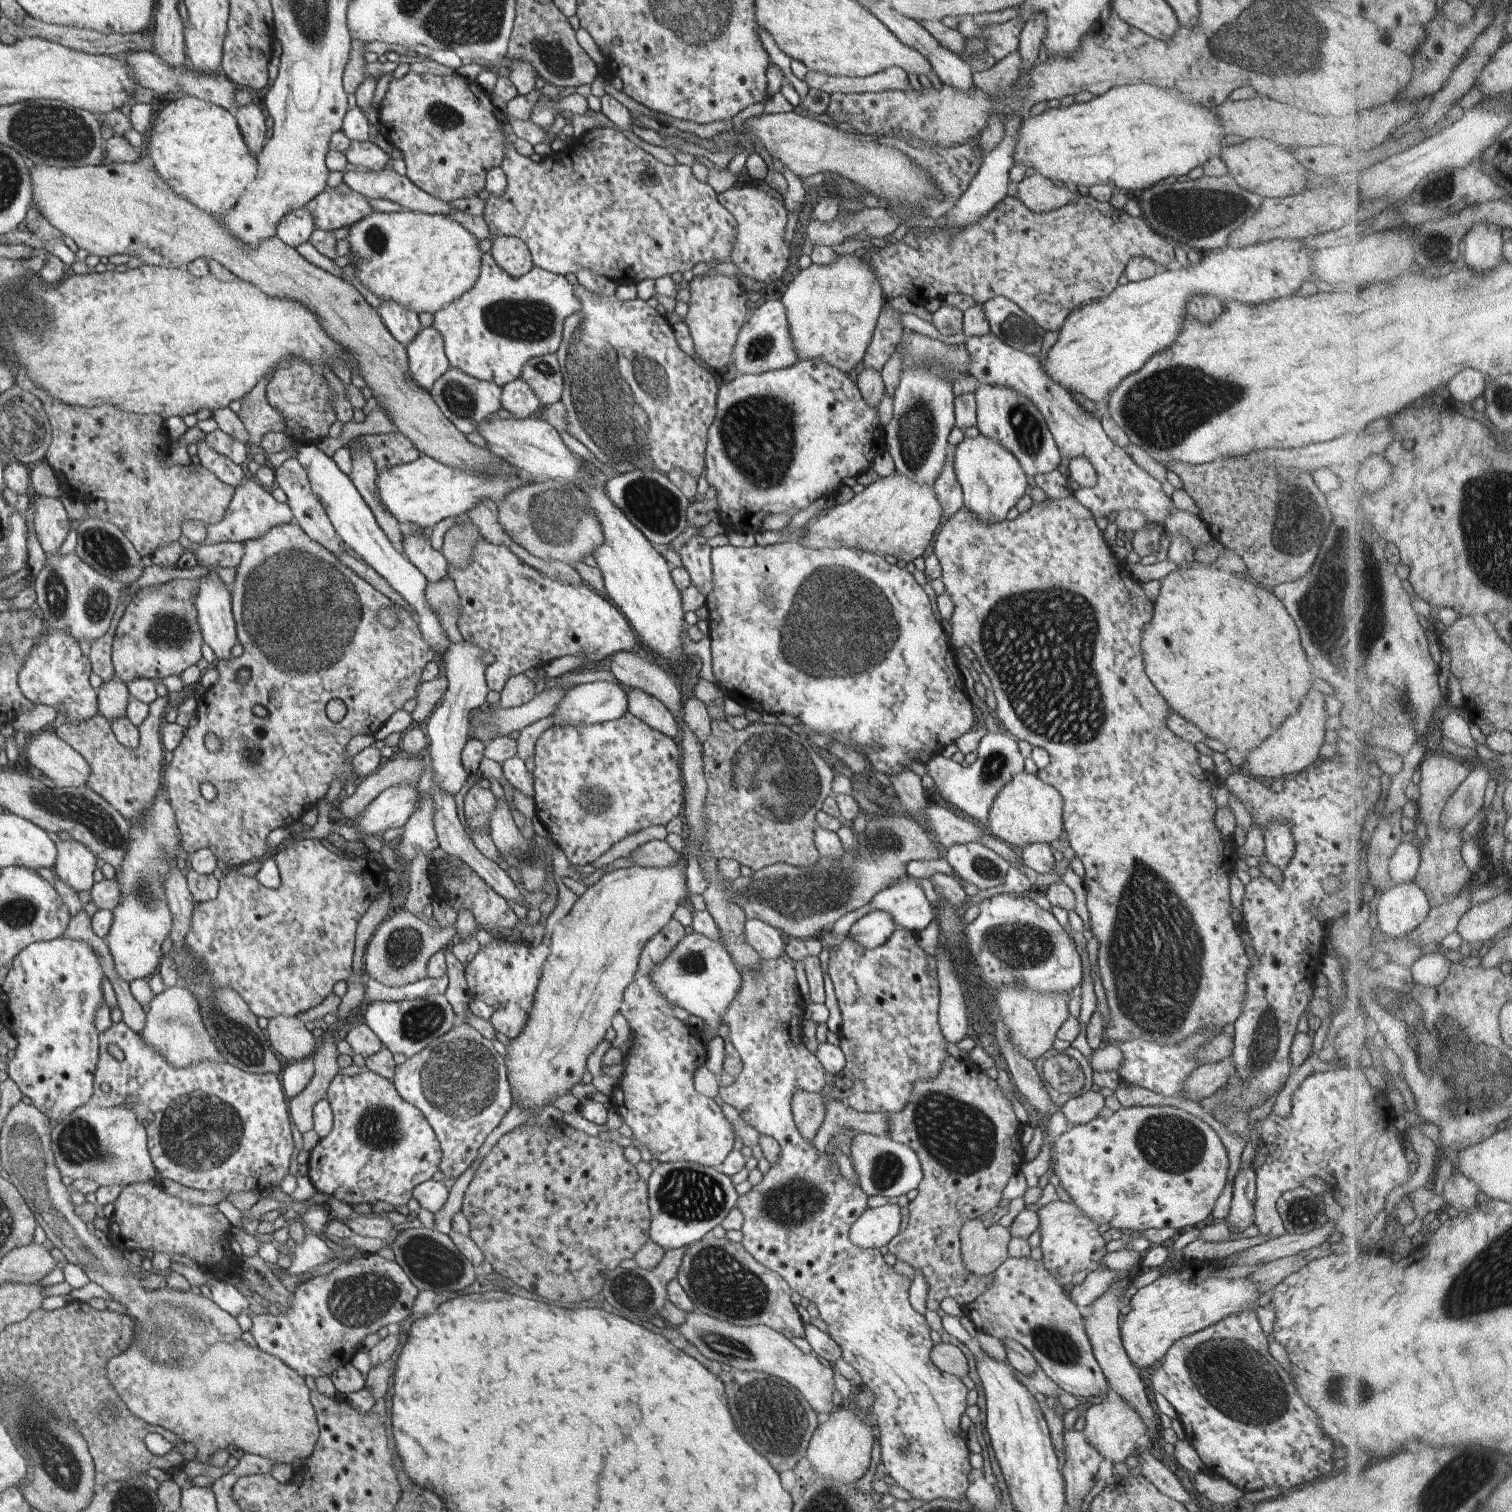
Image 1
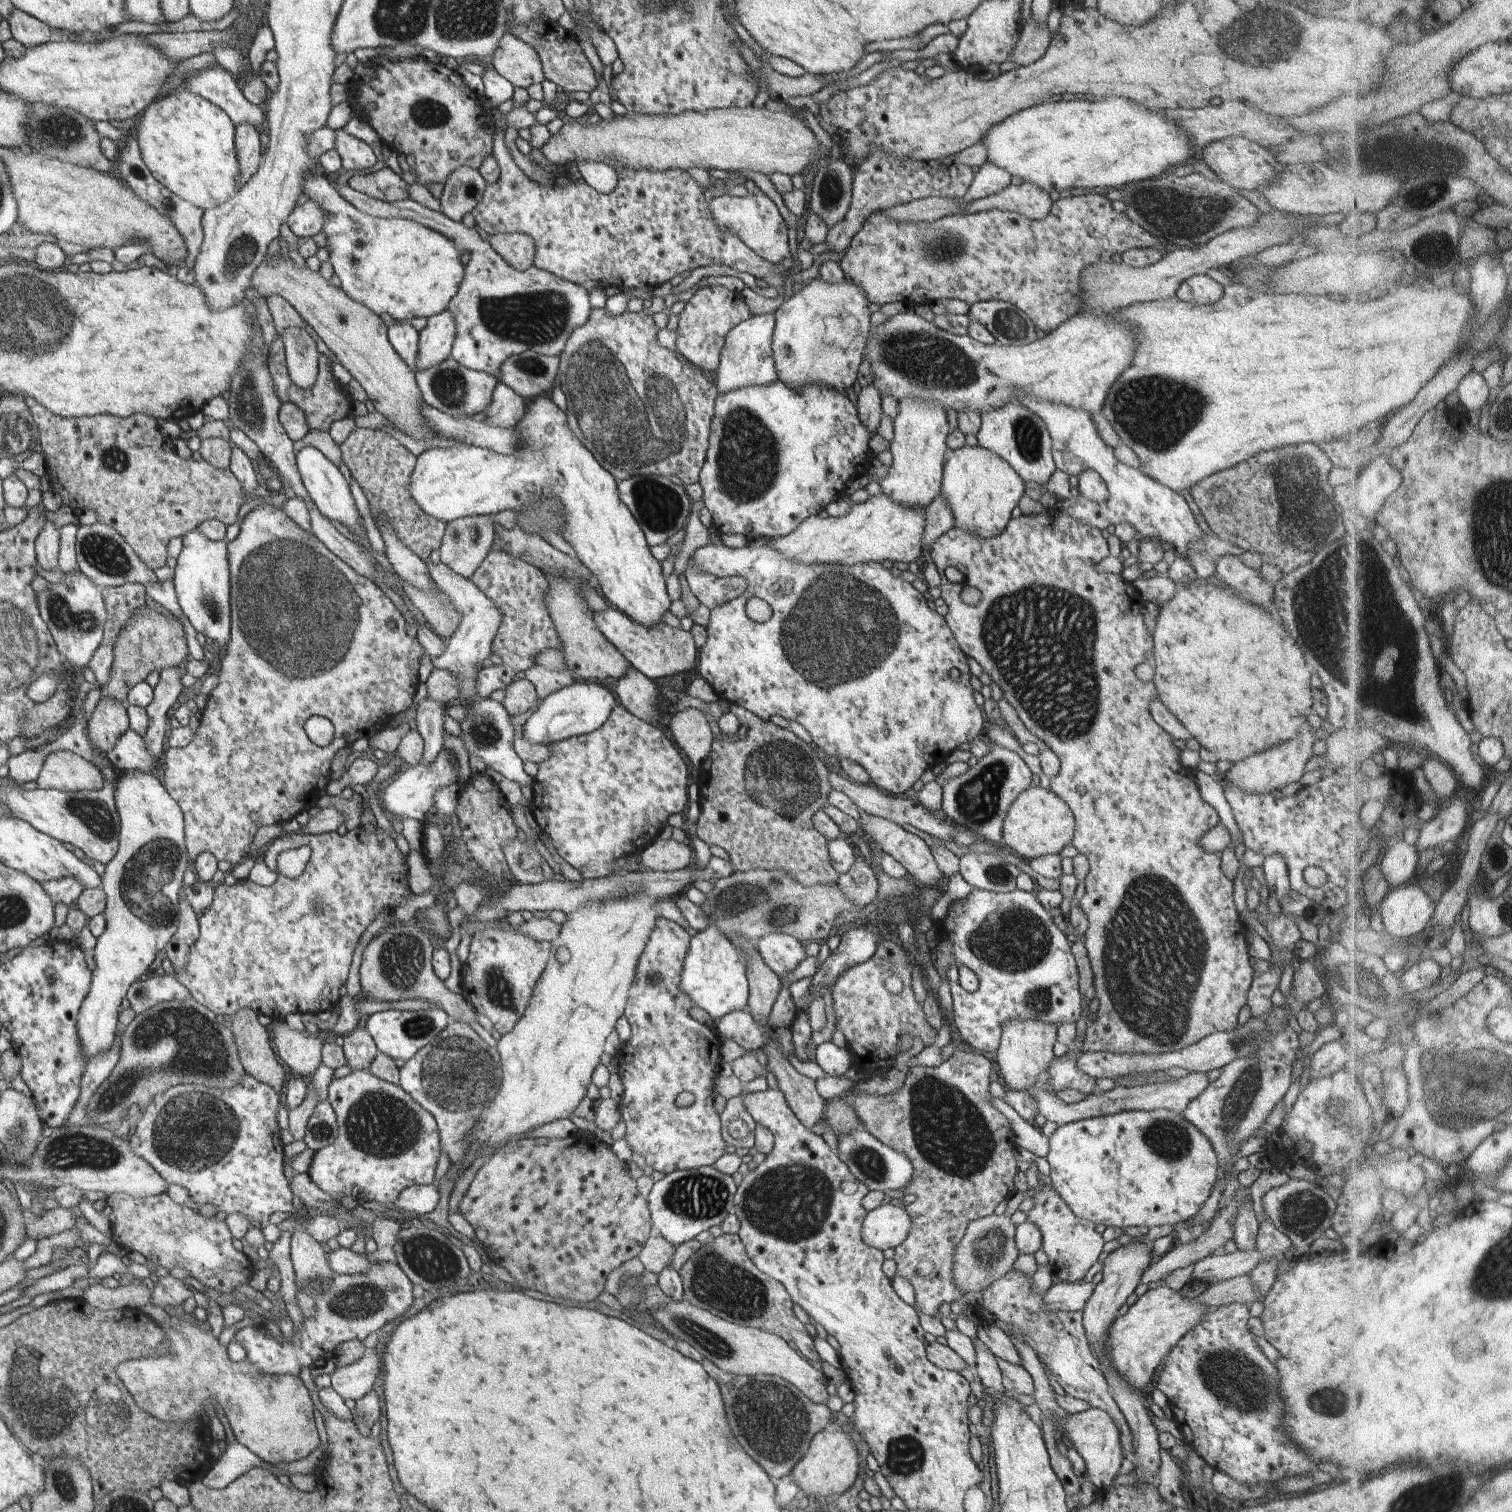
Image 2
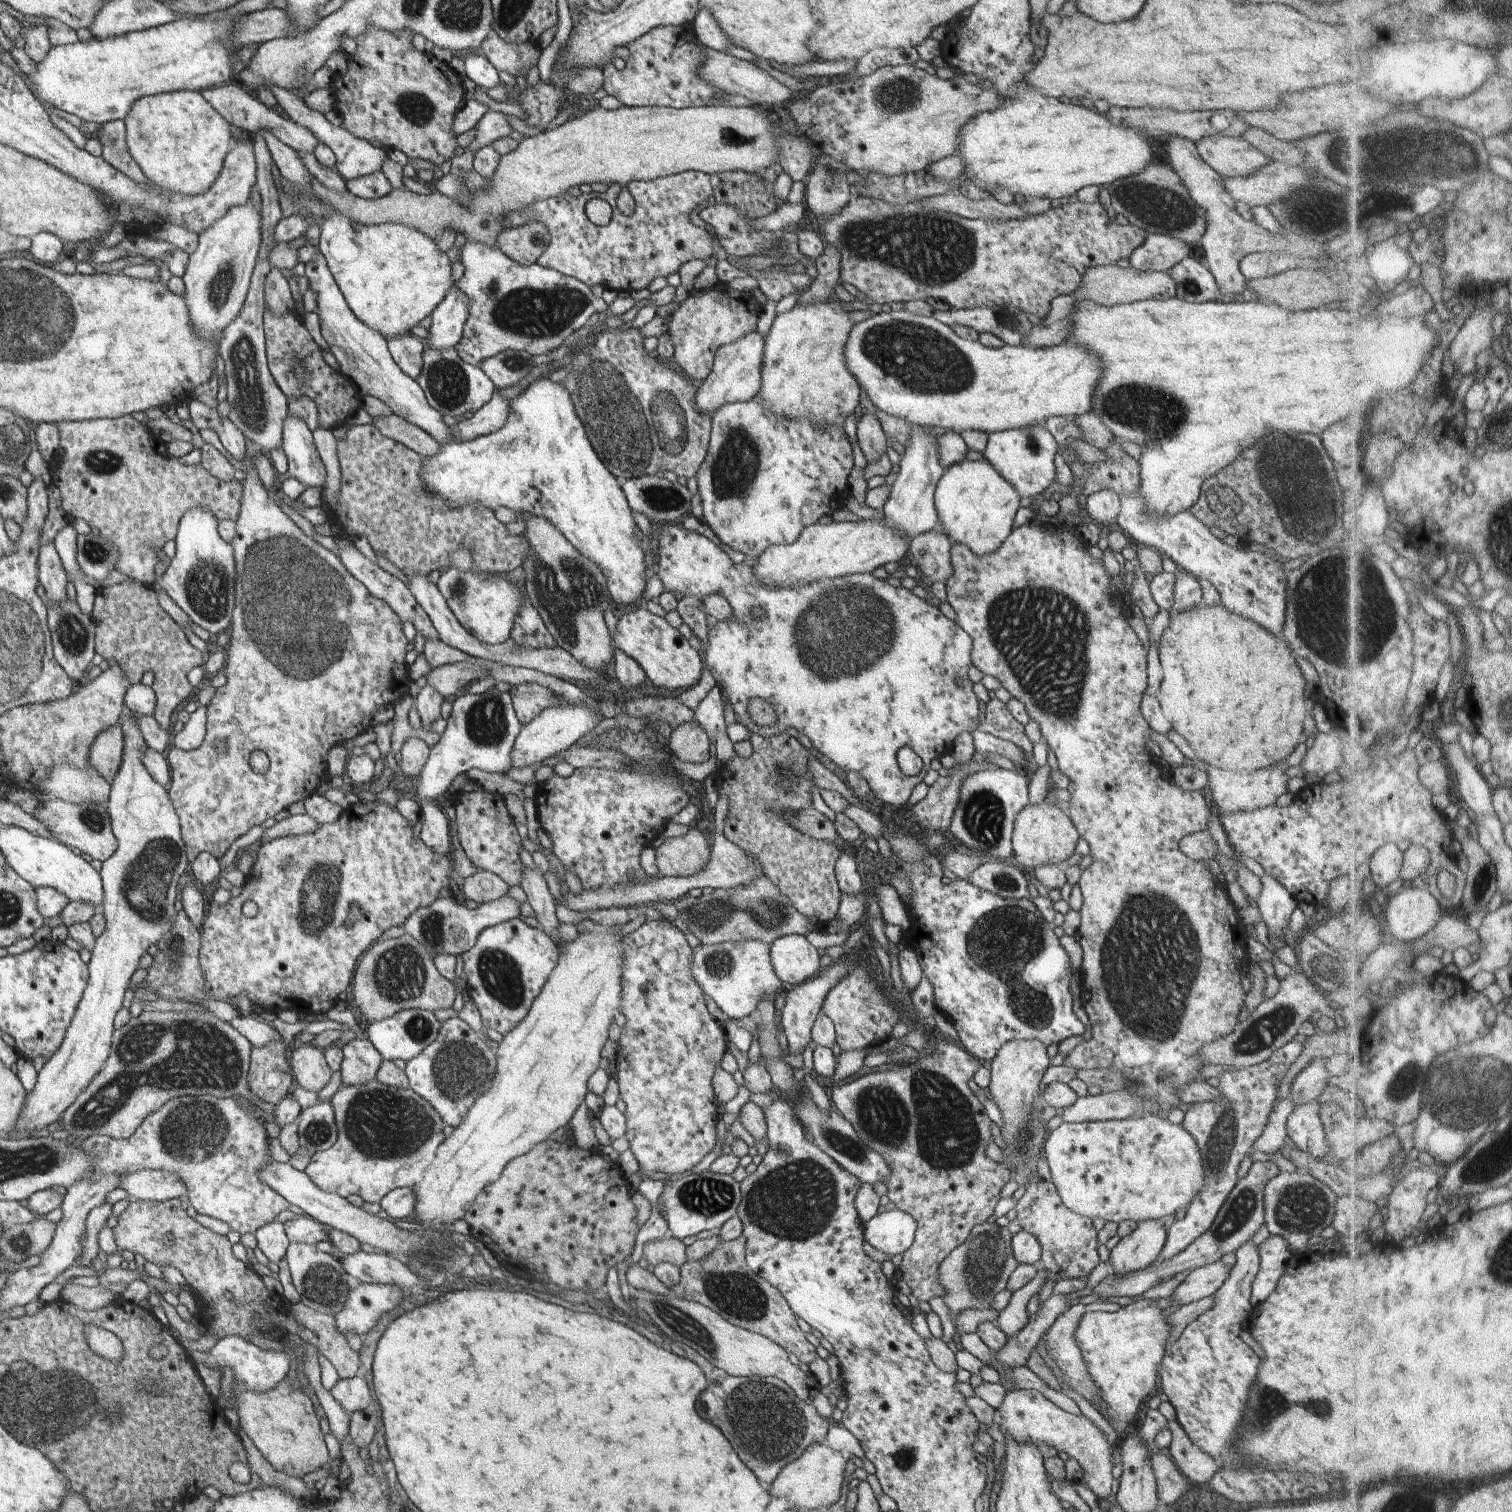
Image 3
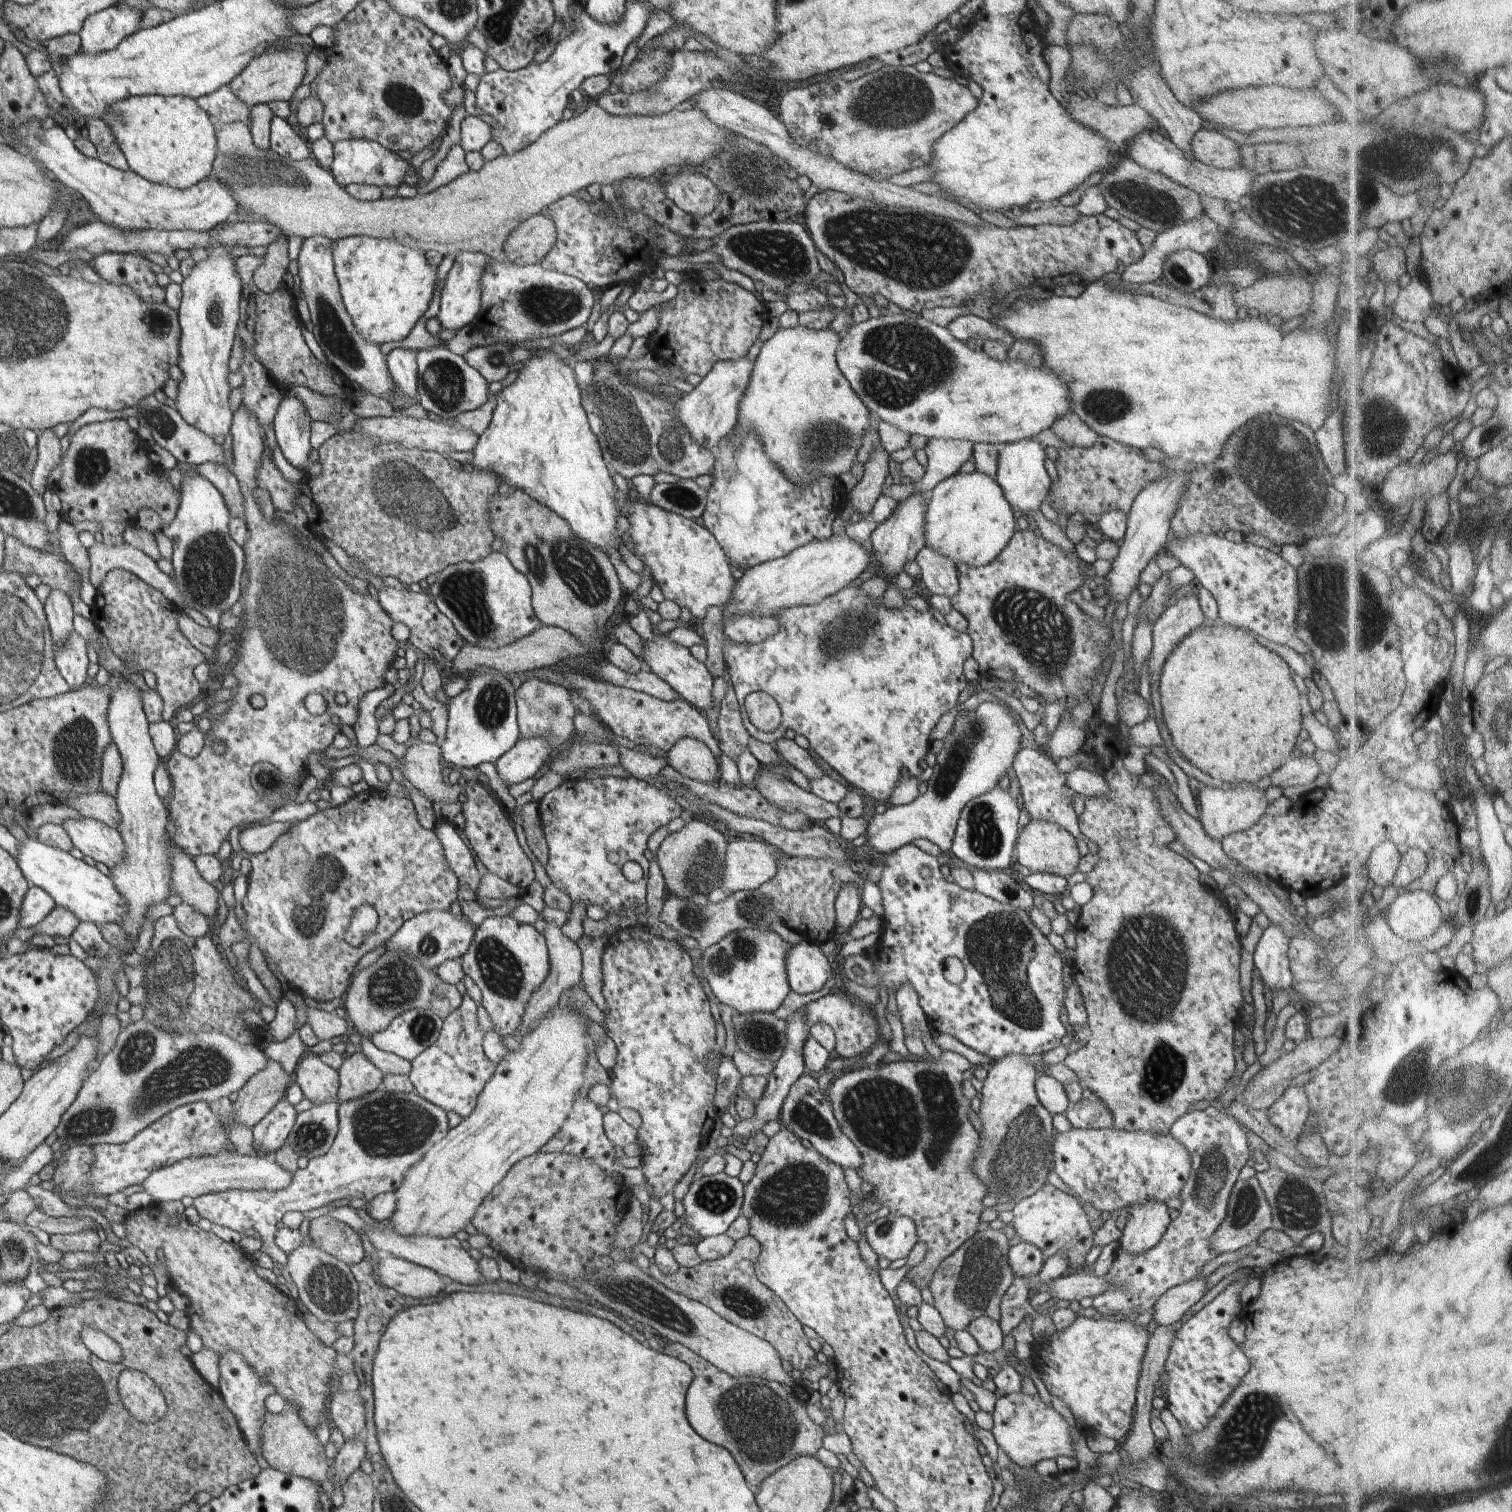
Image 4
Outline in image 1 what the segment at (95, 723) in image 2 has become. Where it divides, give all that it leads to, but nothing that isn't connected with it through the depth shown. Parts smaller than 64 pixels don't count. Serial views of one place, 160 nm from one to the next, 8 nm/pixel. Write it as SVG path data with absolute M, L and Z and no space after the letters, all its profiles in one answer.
M114 674L108 682L104 682L98 690L99 713L108 723L117 720L120 716L126 716L126 708L129 705L131 695L128 684L118 674Z

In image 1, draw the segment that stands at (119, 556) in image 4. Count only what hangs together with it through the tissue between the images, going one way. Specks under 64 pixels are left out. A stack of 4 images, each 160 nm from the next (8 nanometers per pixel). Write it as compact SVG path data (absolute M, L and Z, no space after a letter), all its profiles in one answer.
M210 569L209 574L200 578L194 606L204 643L214 651L217 660L230 660L230 650L238 642L230 592L220 576Z

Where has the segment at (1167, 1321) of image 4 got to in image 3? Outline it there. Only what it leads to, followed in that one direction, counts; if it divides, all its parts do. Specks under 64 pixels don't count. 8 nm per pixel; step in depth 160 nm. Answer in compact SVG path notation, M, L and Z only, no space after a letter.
M1216 1261L1192 1270L1171 1295L1173 1303L1189 1305L1212 1297L1228 1278L1230 1268Z

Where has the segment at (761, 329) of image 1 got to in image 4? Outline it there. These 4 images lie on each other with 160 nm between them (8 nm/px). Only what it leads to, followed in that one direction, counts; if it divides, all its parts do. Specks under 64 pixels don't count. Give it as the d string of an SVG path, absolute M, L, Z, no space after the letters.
M747 356L738 360L718 360L690 394L684 394L675 402L678 420L682 427L690 432L690 438L696 444L711 449L733 432L738 421L740 402L748 388L754 363Z

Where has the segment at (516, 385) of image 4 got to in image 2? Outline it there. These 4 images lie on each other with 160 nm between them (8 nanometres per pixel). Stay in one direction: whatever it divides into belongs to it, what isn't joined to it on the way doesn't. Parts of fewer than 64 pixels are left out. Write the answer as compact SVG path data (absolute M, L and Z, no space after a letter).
M550 394L540 395L534 400L528 401L525 415L522 416L520 422L514 428L519 433L521 445L517 448L517 451L514 451L511 455L500 454L493 449L467 444L450 446L447 448L433 447L426 451L422 451L418 455L417 470L413 472L409 484L409 496L412 496L414 503L426 512L426 514L435 516L435 518L439 518L441 521L449 523L460 517L496 514L497 512L506 509L520 512L523 510L526 502L529 502L528 495L536 494L536 492L540 490L545 497L550 498L552 502L558 503L559 507L563 508L563 515L566 515L566 520L563 521L562 528L559 528L558 533L562 533L564 540L574 548L574 552L576 552L577 556L576 558L590 570L592 576L597 578L600 590L602 590L602 594L606 596L606 600L608 600L612 606L616 606L617 609L620 609L624 614L627 614L636 623L646 625L647 627L661 623L663 621L663 614L671 607L671 600L669 599L665 580L662 576L661 563L650 553L650 546L647 543L644 532L642 532L642 527L638 524L636 518L632 516L628 506L620 500L617 480L613 474L610 474L605 468L602 468L602 465L598 464L594 455L580 442L580 439L573 433L573 427L567 418L566 412L562 411L554 401L552 401Z

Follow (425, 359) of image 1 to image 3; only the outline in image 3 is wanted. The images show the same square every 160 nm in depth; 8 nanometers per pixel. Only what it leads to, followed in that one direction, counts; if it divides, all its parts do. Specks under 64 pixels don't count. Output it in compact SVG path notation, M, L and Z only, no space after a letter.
M453 284L430 319L429 334L424 340L426 346L438 350L455 347L461 342L465 324L469 320L469 300L466 293Z

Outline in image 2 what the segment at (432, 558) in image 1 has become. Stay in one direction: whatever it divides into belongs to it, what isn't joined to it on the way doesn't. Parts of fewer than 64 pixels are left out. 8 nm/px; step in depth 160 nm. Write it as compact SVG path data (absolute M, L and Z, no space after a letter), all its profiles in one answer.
M426 560L432 580L439 590L447 594L456 610L460 613L457 629L446 642L446 650L439 657L431 659L434 669L449 670L461 680L461 694L458 702L470 703L477 698L475 688L477 672L482 668L481 664L489 658L493 650L493 640L504 622L504 616L499 606L470 578L460 576L454 569L444 563L432 564Z

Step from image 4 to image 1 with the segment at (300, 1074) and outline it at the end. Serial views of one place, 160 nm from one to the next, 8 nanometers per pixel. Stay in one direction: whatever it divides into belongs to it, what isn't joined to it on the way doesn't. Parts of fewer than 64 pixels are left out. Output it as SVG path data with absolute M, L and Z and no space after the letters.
M272 1016L268 1020L267 1032L270 1045L288 1064L306 1059L316 1048L312 1032L297 1017Z

